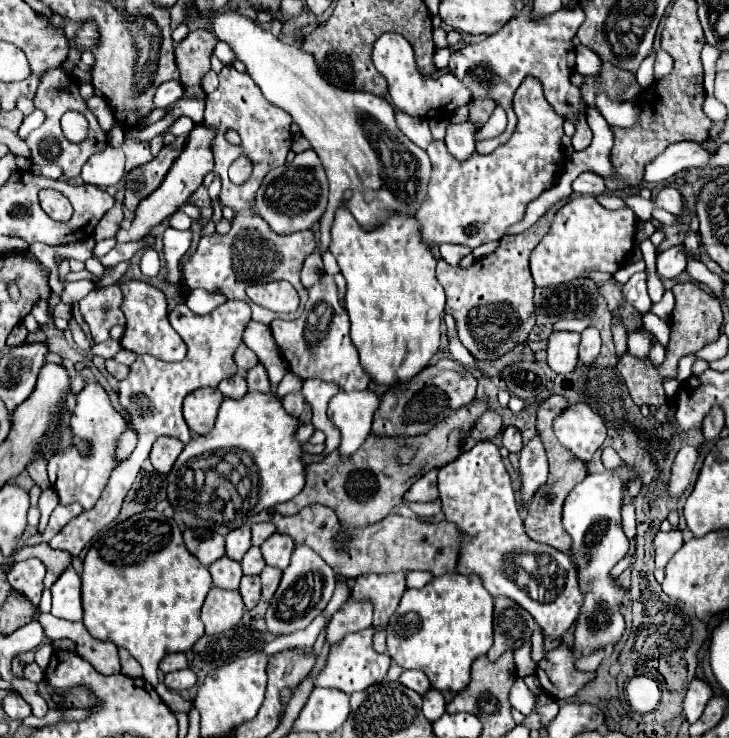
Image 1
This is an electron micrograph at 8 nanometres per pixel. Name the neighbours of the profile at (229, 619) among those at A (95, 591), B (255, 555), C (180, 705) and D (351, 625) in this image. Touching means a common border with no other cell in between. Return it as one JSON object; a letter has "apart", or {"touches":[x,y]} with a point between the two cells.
{"A":{"touches":[201,608]},"B":"apart","C":"apart","D":"apart"}

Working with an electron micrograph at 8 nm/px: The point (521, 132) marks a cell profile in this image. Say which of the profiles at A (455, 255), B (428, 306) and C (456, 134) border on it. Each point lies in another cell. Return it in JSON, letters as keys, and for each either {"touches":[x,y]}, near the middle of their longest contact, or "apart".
{"A":{"touches":[457,243]},"B":{"touches":[421,232]},"C":{"touches":[453,155]}}

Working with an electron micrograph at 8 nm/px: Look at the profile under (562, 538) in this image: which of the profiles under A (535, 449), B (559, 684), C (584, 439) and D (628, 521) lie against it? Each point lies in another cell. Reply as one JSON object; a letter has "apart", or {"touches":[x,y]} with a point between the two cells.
{"A":{"touches":[537,489]},"B":"apart","C":{"touches":[568,449]},"D":"apart"}

